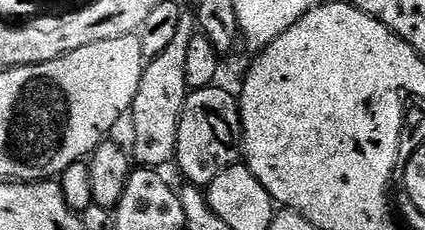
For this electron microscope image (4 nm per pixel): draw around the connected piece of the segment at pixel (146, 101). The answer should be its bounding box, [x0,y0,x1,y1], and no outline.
[129,16,196,168]

